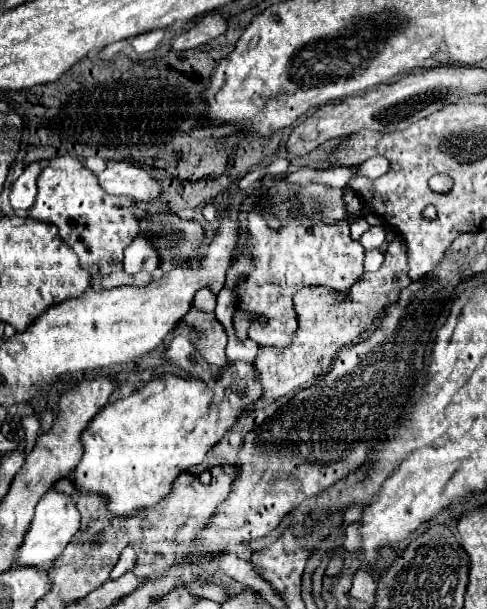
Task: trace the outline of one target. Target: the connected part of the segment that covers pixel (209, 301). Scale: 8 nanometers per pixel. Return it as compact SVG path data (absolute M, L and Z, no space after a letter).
M202 287L196 291L194 295L194 301L192 301L192 307L194 309L200 309L204 313L214 313L214 307L216 307L216 295L212 293L210 287Z

